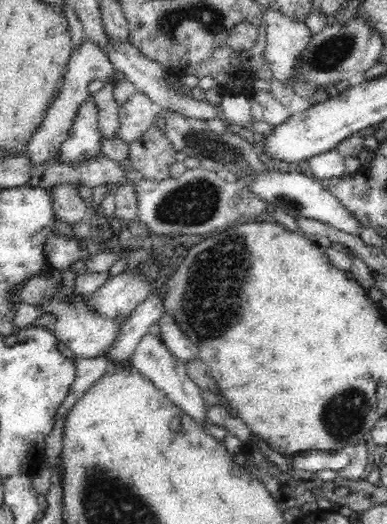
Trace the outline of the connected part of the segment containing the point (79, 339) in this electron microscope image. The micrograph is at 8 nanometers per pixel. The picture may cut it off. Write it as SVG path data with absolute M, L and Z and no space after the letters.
M56 295L50 303L44 303L44 309L46 313L52 313L52 316L58 317L52 329L58 341L66 343L66 347L78 357L90 359L90 357L102 355L118 335L119 327L116 326L116 321L108 316L98 315L97 311L86 303L86 295L84 297L76 295L70 303L62 303L62 295Z

